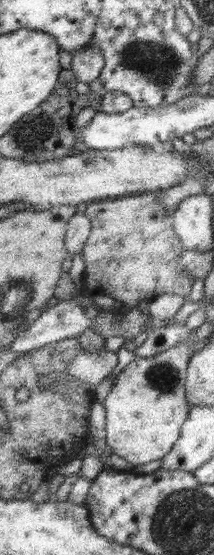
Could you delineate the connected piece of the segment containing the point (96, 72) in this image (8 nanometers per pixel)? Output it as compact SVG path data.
M89 46L72 52L70 67L76 75L76 80L83 83L91 83L95 79L100 79L106 61L99 46Z

